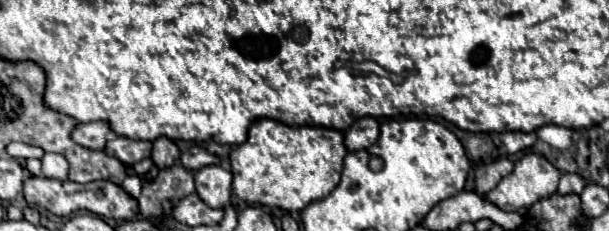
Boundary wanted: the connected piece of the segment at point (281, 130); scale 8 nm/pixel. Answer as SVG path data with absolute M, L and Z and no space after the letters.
M260 119L248 129L248 139L230 151L230 167L234 175L232 193L246 203L278 207L284 211L302 211L306 205L330 195L338 185L346 153L342 133L336 129L290 127L274 119Z

